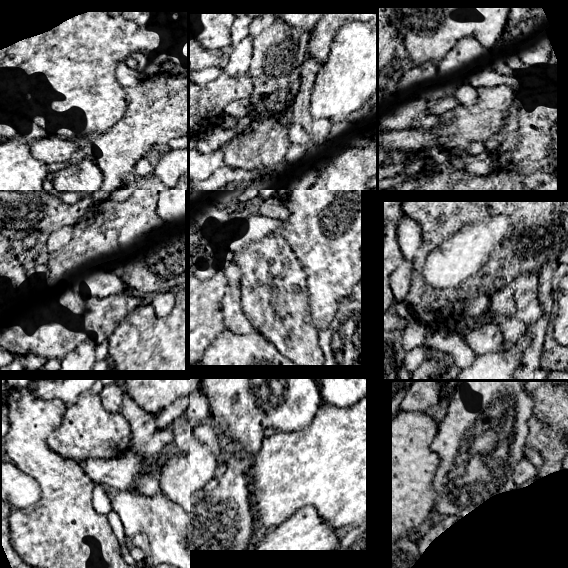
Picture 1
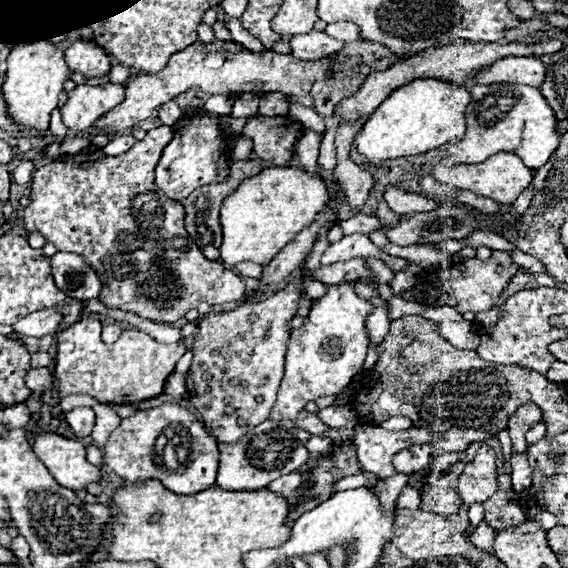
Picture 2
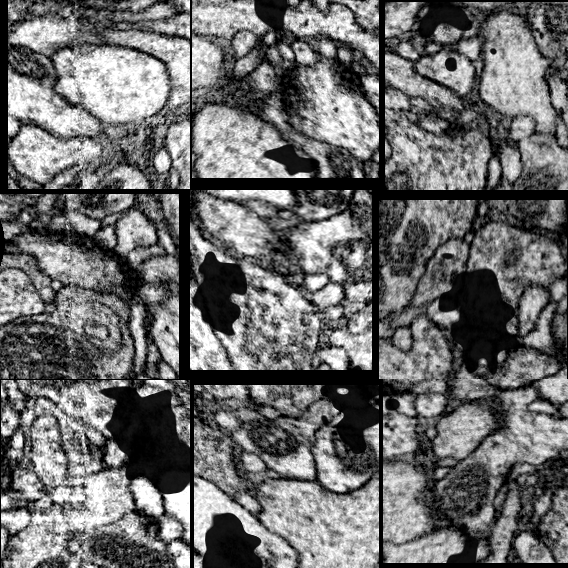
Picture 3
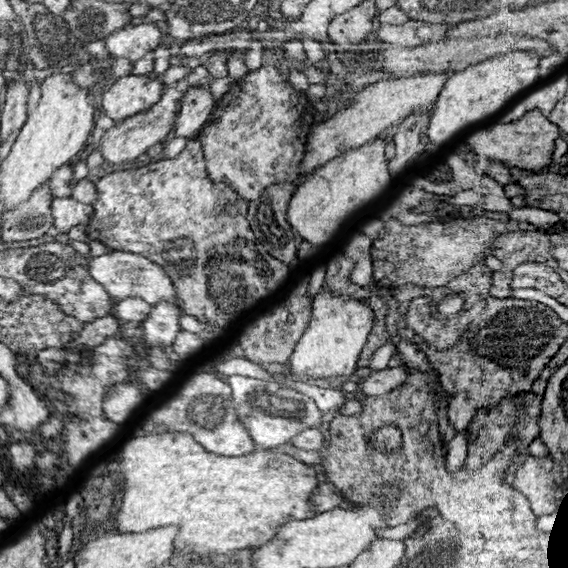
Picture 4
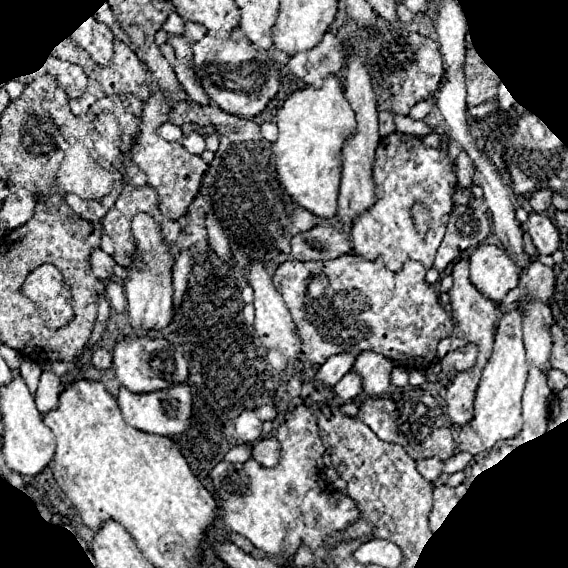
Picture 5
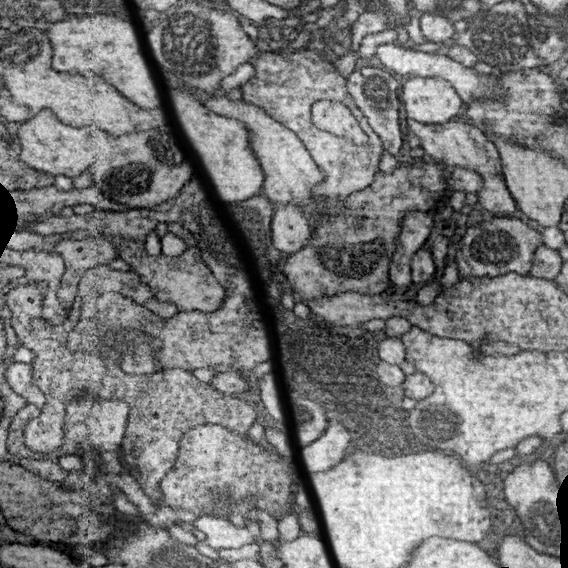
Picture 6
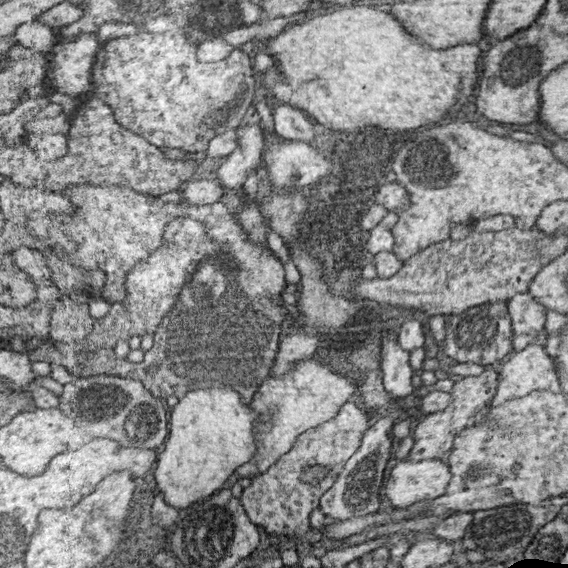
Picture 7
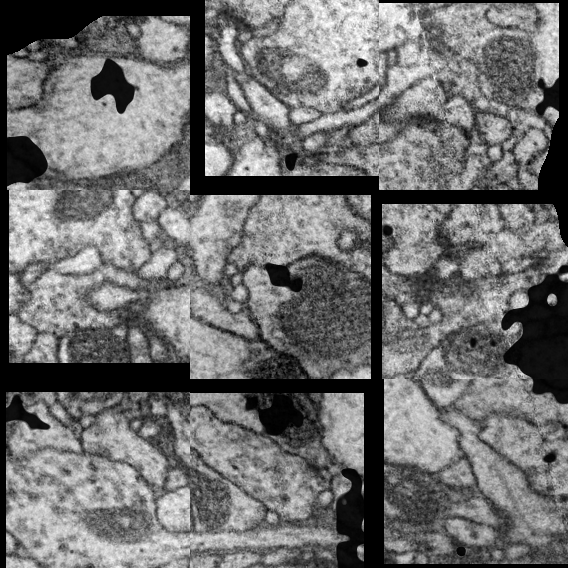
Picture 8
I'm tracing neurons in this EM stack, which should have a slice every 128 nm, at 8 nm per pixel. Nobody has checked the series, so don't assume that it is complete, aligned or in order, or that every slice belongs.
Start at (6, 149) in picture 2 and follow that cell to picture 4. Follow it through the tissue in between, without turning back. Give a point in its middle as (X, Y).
(63, 181)

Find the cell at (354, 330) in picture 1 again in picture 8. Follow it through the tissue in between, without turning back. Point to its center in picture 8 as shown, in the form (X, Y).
(210, 162)

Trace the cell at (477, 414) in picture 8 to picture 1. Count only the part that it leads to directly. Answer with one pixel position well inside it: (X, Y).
(432, 13)

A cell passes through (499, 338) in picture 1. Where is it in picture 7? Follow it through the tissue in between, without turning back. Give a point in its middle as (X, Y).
(49, 147)

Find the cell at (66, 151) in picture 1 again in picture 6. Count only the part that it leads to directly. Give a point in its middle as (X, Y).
(435, 29)

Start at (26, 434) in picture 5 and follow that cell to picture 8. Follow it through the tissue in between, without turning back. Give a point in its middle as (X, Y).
(166, 42)

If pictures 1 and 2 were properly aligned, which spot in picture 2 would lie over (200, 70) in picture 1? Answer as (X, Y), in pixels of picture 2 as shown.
(265, 42)

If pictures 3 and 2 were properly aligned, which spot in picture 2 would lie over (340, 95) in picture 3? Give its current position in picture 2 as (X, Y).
(189, 138)

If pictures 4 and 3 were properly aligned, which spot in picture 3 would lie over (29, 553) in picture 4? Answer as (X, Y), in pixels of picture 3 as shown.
(544, 529)

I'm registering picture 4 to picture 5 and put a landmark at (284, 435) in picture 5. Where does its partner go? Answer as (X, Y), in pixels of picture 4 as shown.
(145, 383)

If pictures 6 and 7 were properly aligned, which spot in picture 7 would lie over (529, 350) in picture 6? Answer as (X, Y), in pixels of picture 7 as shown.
(513, 221)

